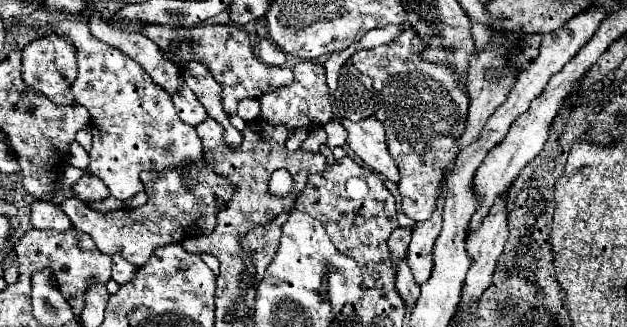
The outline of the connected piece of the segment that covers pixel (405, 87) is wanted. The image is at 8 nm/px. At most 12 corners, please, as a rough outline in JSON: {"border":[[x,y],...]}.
{"border":[[409,26],[351,64],[375,116],[401,208],[431,218],[465,130],[455,72],[421,60]]}

